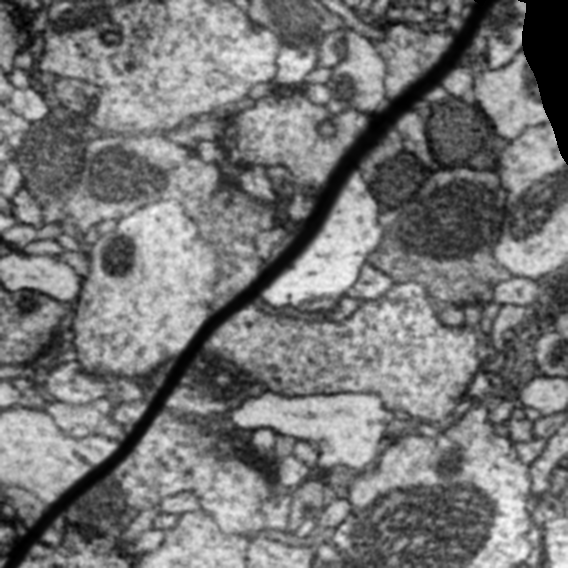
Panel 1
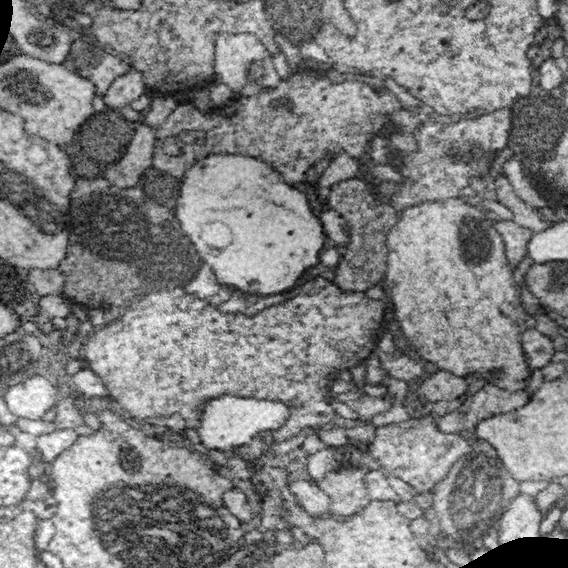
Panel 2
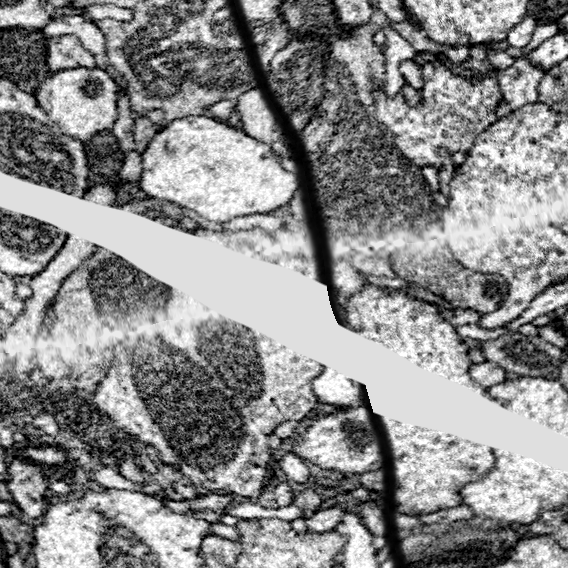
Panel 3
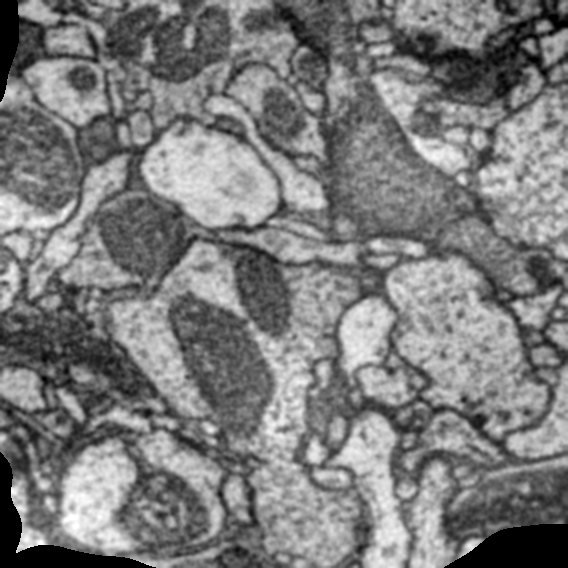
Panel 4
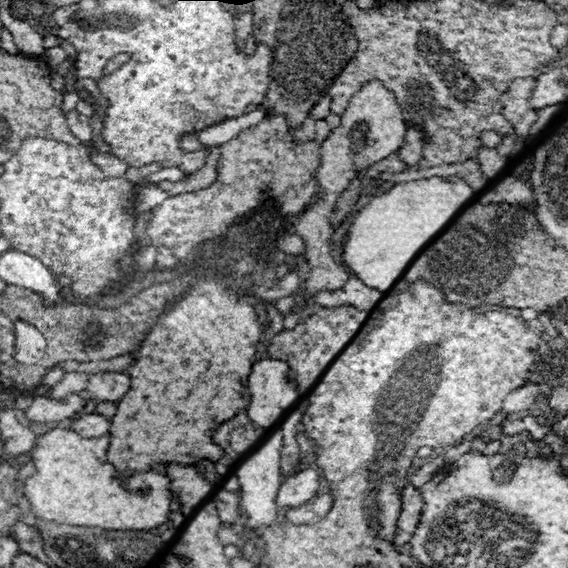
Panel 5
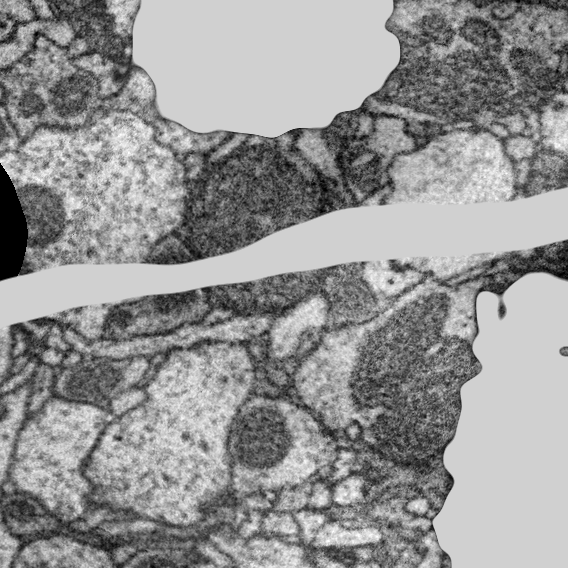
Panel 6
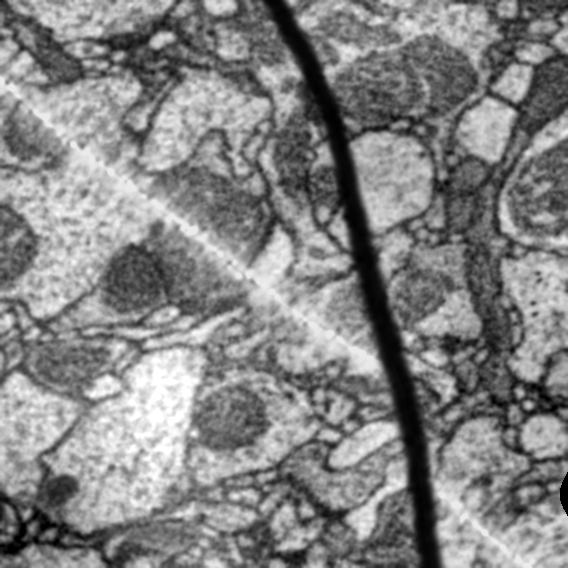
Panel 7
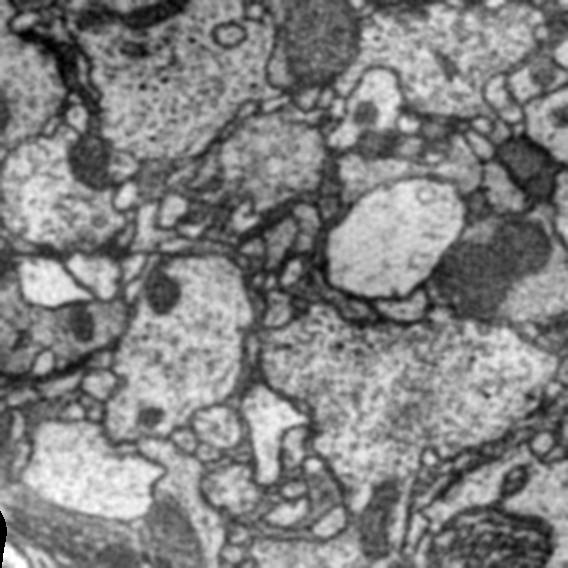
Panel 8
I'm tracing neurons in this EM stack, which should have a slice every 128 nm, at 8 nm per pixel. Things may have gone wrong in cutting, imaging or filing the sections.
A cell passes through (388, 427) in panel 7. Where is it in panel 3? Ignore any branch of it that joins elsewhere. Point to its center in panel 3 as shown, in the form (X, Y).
(283, 494)

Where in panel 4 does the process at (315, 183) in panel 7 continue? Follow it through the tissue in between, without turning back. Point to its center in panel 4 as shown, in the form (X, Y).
(282, 121)

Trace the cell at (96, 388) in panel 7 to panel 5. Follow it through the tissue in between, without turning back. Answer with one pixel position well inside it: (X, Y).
(89, 426)

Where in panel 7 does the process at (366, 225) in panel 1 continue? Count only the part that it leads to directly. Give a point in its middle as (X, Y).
(380, 180)

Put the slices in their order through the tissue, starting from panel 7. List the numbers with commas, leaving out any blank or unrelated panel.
7, 6, 3, 4, 5, 8, 2, 1

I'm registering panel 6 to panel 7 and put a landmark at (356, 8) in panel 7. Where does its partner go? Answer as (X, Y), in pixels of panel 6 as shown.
(445, 6)

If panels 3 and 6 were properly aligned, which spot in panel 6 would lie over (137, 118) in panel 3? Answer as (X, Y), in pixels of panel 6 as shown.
(517, 134)

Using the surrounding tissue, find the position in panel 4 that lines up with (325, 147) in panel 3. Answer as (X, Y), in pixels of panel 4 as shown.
(349, 139)

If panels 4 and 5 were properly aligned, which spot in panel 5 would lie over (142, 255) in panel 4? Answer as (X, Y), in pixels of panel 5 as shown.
(478, 281)

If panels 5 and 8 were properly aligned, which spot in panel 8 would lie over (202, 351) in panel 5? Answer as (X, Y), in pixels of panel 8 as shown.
(190, 340)

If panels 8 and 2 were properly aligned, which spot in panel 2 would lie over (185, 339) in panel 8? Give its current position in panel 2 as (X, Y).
(454, 298)

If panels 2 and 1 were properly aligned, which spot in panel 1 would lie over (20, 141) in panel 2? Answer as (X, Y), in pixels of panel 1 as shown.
(545, 140)

